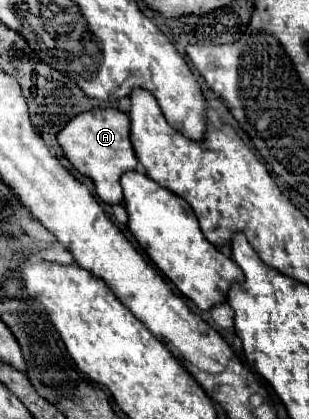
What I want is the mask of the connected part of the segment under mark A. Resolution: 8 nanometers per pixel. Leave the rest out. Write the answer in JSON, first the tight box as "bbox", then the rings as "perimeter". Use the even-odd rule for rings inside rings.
{"bbox":[58,109,138,205],"perimeter":[[[96,109],[76,115],[60,133],[58,143],[66,159],[74,169],[94,181],[96,195],[108,205],[120,205],[124,201],[120,177],[128,171],[136,171],[138,159],[130,143],[130,119],[118,109]]]}

